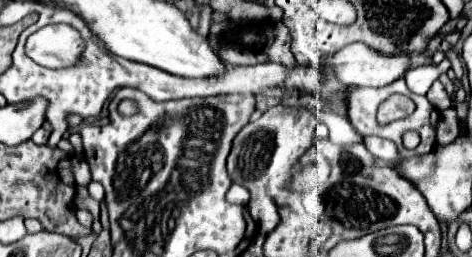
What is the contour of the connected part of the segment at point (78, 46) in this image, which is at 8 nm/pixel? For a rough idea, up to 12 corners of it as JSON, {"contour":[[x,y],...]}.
{"contour":[[69,25],[35,31],[25,51],[43,67],[71,67],[83,39]]}

